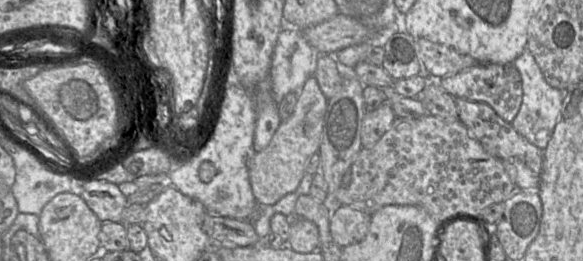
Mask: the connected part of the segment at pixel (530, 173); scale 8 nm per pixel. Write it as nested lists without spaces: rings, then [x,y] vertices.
[[[455,98],[459,120],[469,135],[478,141],[484,150],[499,159],[508,172],[517,191],[537,191],[540,184],[544,152],[521,136],[510,123],[503,120],[487,104]]]

